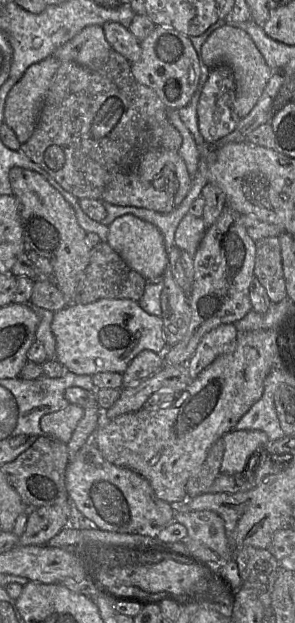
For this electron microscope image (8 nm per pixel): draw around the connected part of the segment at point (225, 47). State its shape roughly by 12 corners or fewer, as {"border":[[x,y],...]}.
{"border":[[232,24],[203,44],[210,68],[225,64],[245,118],[272,74],[250,35]]}

